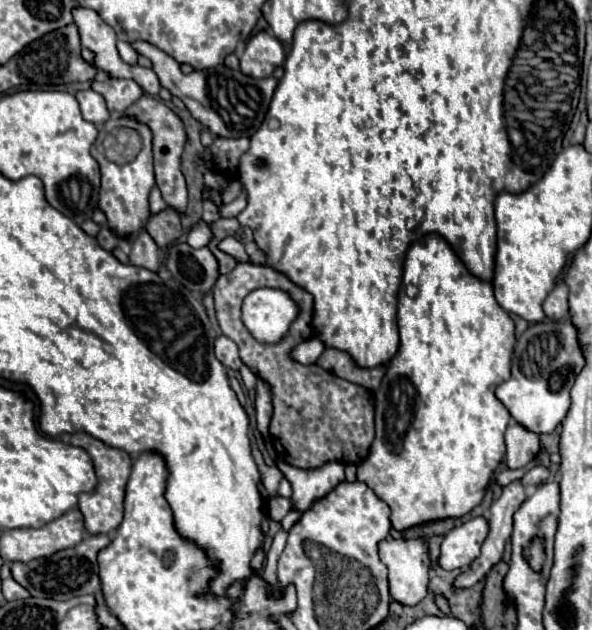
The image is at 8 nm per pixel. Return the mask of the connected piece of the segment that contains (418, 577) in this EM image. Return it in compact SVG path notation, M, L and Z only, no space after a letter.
M386 538L378 544L378 550L380 550L380 560L388 568L392 598L398 602L408 602L408 606L420 602L428 590L428 570L430 570L428 542L420 538Z

